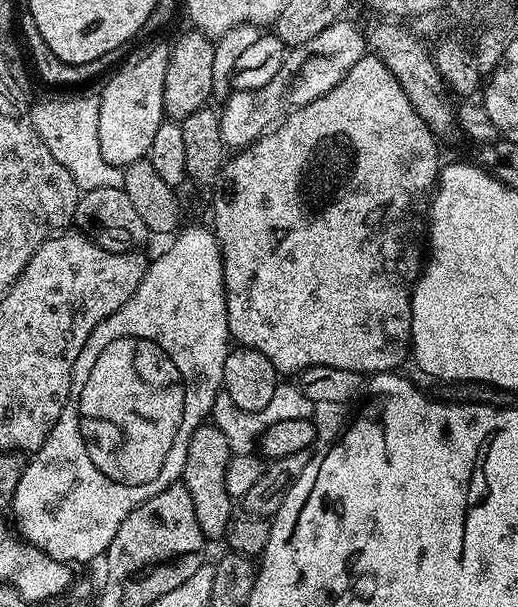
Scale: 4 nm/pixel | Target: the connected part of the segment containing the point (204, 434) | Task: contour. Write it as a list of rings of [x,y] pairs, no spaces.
[[[213,423],[200,425],[194,435],[190,435],[182,483],[186,491],[190,491],[190,499],[194,499],[194,515],[198,518],[198,527],[202,527],[204,536],[208,539],[223,538],[234,520],[234,498],[226,491],[226,469],[233,455],[226,437]]]

